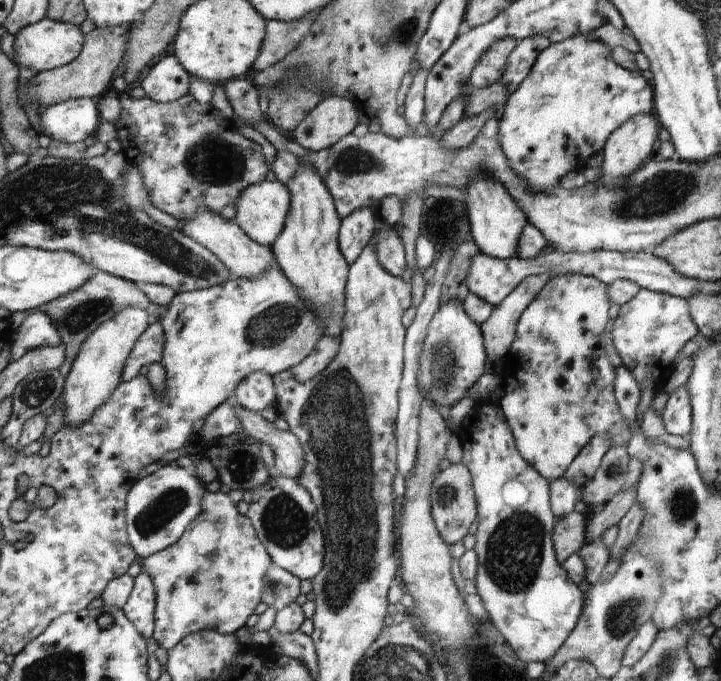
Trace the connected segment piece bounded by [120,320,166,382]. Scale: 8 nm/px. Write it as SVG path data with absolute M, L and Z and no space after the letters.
M158 320L150 324L148 330L137 340L136 346L126 363L124 374L120 377L123 382L129 382L140 372L140 368L154 362L161 362L162 351L165 350L165 330Z

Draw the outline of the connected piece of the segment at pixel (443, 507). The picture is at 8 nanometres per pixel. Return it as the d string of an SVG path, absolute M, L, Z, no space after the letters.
M450 464L438 472L438 484L434 484L434 516L438 516L438 528L442 528L442 536L446 536L450 544L462 540L476 520L476 497L473 480L470 480L470 469L465 464Z

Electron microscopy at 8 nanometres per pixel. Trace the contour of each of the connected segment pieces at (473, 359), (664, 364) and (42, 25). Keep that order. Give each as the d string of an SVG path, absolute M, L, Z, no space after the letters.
M446 302L430 320L419 358L418 390L434 405L452 408L462 400L466 390L484 374L486 368L485 338L480 328L466 314L464 303Z
M640 289L626 304L622 304L614 320L612 342L622 366L634 376L640 392L646 382L654 381L654 394L664 392L664 384L673 375L678 352L698 329L689 310L689 301L682 297Z
M46 16L44 19L40 20L40 22L22 28L22 30L16 34L14 37L14 62L18 66L22 66L22 68L32 68L36 73L52 70L53 68L72 63L73 60L81 54L81 51L84 50L84 44L85 35L80 26L53 21Z

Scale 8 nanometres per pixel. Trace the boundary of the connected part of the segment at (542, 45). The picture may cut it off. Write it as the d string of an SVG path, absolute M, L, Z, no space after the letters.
M528 36L522 39L518 46L508 56L508 62L504 67L504 74L500 82L506 86L508 95L520 86L520 82L530 74L538 55L550 46L551 39L546 36Z

